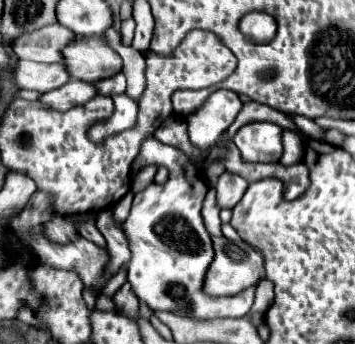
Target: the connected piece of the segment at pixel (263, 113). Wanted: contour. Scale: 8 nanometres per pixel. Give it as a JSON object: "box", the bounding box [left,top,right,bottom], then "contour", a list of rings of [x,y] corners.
{"box":[227,102,297,136],"contour":[[[245,102],[239,116],[235,118],[235,122],[227,128],[229,136],[233,136],[241,126],[245,126],[247,122],[257,122],[257,120],[271,120],[275,124],[279,124],[281,128],[291,128],[291,130],[297,130],[295,124],[291,124],[291,120],[287,120],[287,114],[279,112],[279,110],[273,110],[269,106],[263,106],[259,102]]]}

